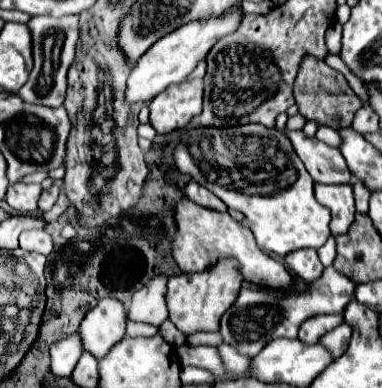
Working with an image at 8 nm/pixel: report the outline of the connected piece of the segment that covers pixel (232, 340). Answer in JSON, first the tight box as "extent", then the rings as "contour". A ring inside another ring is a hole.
{"extent":[221,267,355,357],"contour":[[[325,267],[323,275],[311,283],[307,293],[277,293],[277,291],[257,291],[251,287],[241,287],[237,301],[221,317],[223,341],[237,347],[241,355],[255,357],[269,341],[287,337],[297,339],[299,325],[319,313],[343,313],[345,305],[353,297],[355,283],[345,275],[337,273],[333,267]]]}

